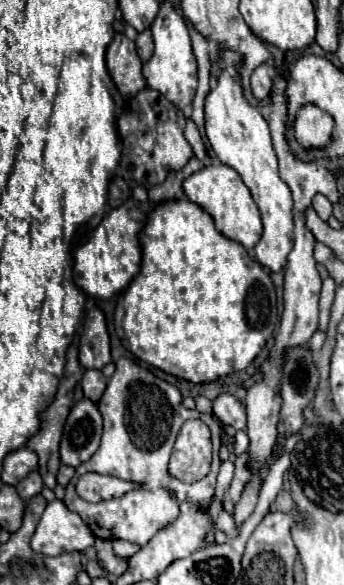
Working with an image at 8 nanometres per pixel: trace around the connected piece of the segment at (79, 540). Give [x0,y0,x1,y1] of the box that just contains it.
[32,500,96,556]

